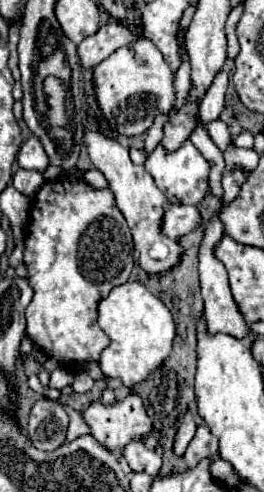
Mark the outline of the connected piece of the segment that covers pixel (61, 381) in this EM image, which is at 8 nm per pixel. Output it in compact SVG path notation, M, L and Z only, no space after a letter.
M57 368L53 374L51 374L51 380L49 380L49 386L51 388L57 388L57 390L61 390L61 388L65 388L65 386L69 386L69 384L73 384L73 372L69 372L67 368Z

